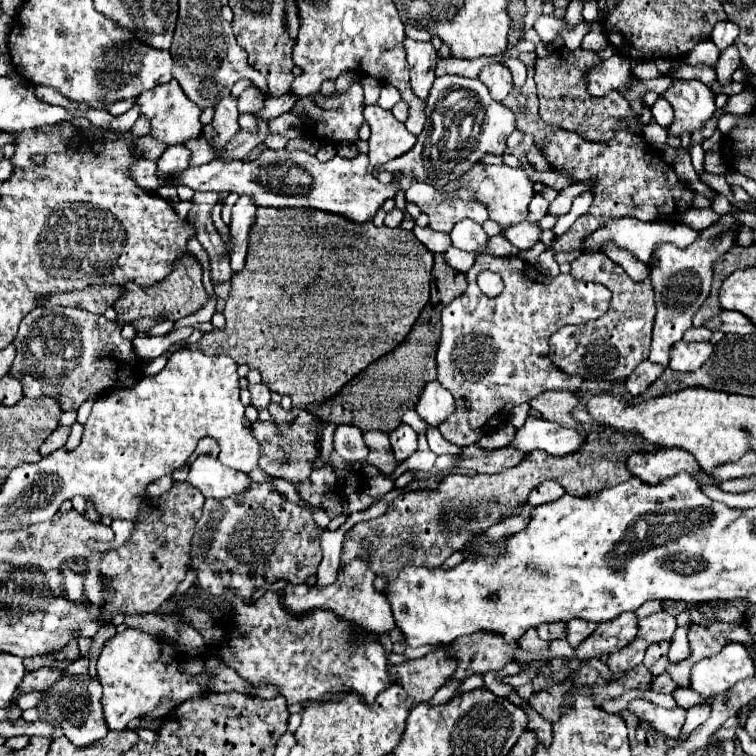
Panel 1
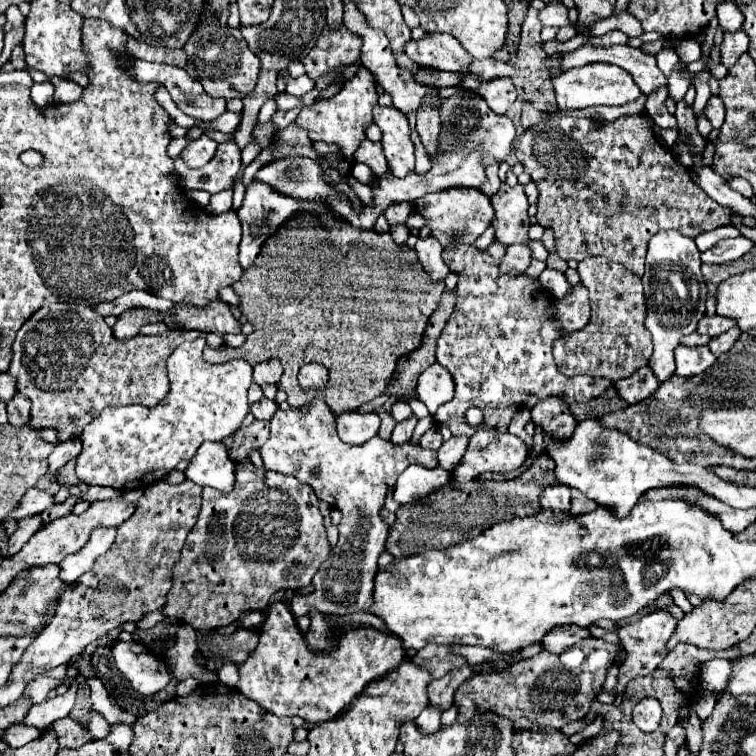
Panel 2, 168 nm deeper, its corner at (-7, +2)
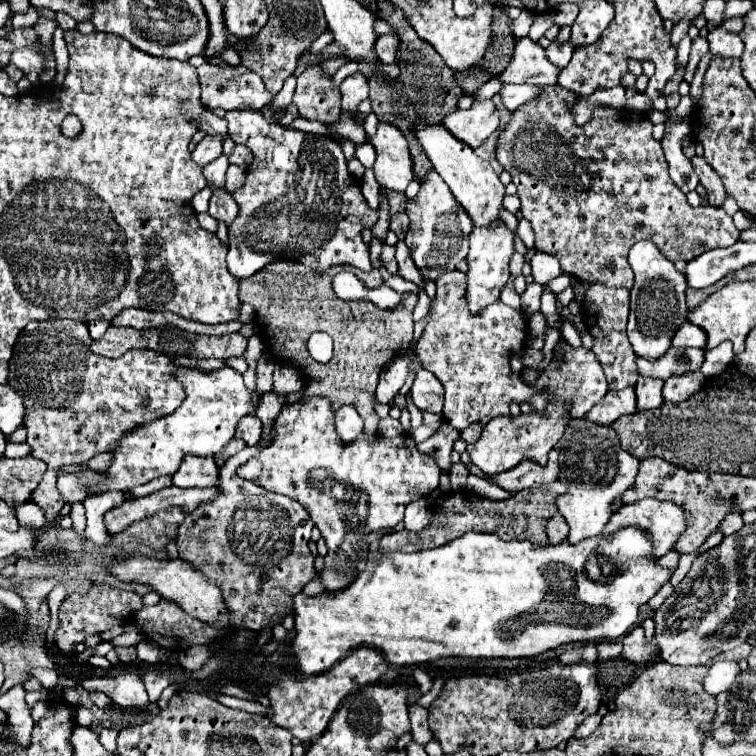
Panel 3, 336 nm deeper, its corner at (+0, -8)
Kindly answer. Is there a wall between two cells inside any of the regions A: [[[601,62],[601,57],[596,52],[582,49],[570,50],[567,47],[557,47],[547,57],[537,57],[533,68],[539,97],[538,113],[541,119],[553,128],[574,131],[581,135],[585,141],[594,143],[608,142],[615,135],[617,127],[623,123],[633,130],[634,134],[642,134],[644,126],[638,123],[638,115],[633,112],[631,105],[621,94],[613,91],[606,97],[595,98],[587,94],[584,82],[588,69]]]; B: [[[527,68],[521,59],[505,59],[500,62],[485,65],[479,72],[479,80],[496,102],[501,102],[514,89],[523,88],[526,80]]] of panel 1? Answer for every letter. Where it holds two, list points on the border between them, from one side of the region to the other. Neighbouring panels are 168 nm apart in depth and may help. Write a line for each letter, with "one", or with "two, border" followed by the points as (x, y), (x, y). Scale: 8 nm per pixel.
A: one
B: two, border (501, 63), (510, 71), (515, 88)

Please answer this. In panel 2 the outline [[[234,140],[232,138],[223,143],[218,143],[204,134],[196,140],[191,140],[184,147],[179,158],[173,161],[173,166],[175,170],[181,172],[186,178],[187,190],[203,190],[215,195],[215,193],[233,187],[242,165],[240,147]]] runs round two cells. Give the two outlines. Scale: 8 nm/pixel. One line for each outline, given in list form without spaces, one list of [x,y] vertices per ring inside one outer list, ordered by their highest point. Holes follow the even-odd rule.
[[[206,134],[196,140],[191,140],[179,155],[179,160],[186,164],[189,169],[198,169],[212,160],[213,153],[216,152],[218,142],[211,139]]]
[[[232,138],[218,143],[212,160],[198,169],[189,169],[179,158],[173,161],[174,169],[186,178],[187,190],[203,190],[215,195],[233,187],[242,165],[240,147],[234,140]]]

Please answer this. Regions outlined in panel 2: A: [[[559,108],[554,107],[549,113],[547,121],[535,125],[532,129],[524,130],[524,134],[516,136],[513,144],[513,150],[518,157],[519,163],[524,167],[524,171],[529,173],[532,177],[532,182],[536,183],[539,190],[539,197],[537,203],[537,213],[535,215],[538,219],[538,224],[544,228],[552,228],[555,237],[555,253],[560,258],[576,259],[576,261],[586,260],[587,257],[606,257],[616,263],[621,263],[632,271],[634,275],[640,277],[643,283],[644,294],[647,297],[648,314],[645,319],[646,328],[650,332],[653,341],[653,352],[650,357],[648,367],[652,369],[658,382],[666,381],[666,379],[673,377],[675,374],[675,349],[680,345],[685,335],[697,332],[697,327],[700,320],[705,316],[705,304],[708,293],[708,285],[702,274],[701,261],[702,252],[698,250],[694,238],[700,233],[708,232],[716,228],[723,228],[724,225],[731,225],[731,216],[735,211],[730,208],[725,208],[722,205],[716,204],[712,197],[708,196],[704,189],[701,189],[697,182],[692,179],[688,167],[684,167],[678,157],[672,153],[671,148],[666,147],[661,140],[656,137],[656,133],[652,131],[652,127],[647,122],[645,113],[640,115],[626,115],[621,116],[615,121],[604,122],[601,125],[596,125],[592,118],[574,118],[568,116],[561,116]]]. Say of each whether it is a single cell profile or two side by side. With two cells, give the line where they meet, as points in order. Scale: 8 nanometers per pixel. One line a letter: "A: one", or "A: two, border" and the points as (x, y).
A: two, border (693, 238), (675, 229), (664, 229), (657, 232), (647, 242), (644, 272), (640, 277)

